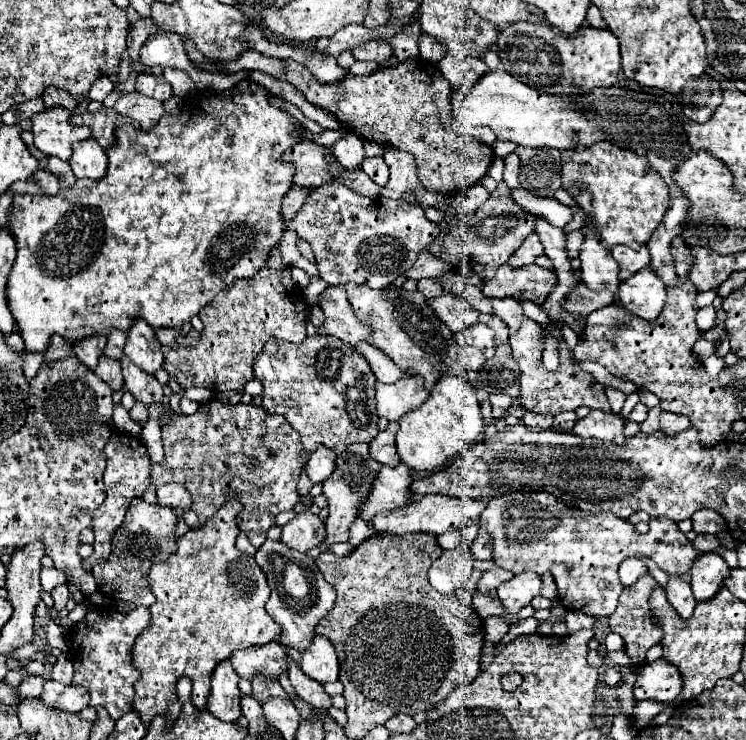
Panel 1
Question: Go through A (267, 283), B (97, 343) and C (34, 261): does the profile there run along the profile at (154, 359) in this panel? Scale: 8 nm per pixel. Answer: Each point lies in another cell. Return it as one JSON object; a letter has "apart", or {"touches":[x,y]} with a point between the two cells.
{"A":{"touches":[163,357]},"B":"apart","C":{"touches":[143,320]}}

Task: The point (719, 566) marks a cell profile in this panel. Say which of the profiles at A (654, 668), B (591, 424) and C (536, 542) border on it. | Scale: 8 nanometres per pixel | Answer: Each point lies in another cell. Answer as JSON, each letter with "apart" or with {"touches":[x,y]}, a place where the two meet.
{"A":"apart","B":"apart","C":{"touches":[692,560]}}

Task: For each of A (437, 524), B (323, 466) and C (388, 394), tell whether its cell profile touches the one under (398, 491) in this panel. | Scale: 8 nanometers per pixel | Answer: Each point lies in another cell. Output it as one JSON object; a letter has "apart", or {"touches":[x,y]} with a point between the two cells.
{"A":{"touches":[391,510]},"B":"apart","C":"apart"}

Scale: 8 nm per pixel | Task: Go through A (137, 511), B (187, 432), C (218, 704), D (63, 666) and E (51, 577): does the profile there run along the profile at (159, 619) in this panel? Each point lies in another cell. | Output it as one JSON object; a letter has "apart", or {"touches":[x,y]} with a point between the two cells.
{"A":{"touches":[150,568]},"B":{"touches":[222,504]},"C":{"touches":[210,680]},"D":"apart","E":"apart"}

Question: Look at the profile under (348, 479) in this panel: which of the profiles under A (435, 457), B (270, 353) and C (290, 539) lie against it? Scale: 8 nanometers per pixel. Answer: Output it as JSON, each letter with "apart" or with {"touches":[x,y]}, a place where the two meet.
{"A":"apart","B":{"touches":[352,443]},"C":{"touches":[322,540]}}

